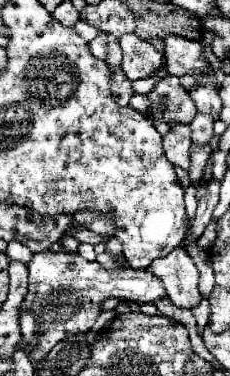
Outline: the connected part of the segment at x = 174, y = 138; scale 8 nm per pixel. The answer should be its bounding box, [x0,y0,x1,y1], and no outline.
[162,124,192,171]

